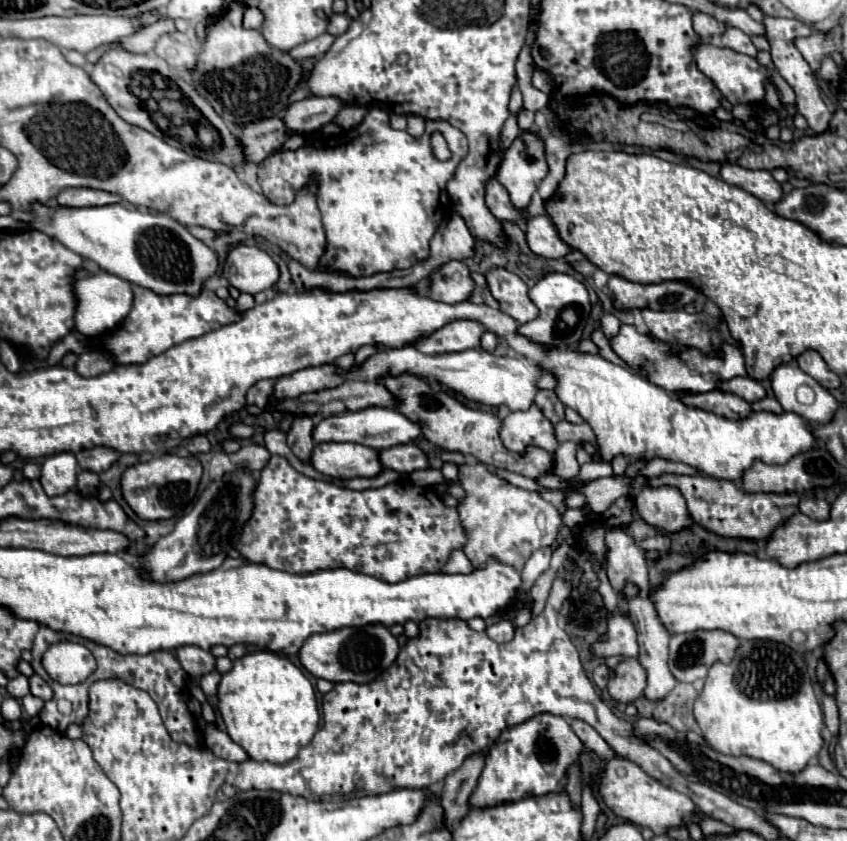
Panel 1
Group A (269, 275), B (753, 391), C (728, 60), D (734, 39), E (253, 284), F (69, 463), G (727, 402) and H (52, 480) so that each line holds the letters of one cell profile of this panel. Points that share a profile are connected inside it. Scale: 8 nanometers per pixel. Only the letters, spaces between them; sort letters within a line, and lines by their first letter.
A E
B
C
D
F H
G

